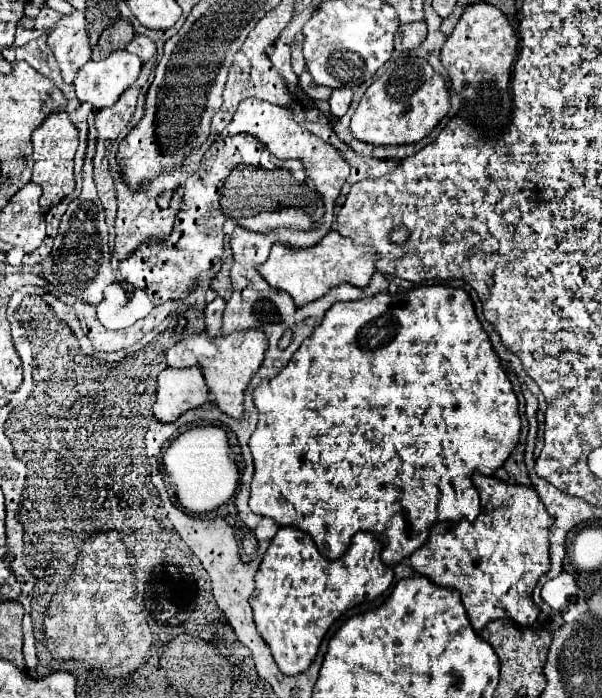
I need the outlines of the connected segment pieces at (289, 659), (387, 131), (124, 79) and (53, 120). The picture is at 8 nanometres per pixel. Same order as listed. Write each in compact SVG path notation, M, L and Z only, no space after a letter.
M293 526L279 528L279 532L271 540L271 546L267 548L263 562L255 574L255 590L249 598L249 604L253 608L253 620L255 620L257 632L261 634L265 644L271 648L275 664L279 666L279 670L283 674L295 676L295 674L305 672L311 666L329 626L345 610L349 610L355 604L361 604L365 600L375 600L391 586L393 570L381 562L381 556L379 556L381 548L383 548L381 542L371 532L369 534L357 532L349 544L349 550L345 550L345 554L339 560L327 560L317 552L311 536L307 536L307 532L301 532Z
M407 54L395 60L363 94L351 116L353 138L373 146L397 146L423 140L447 114L449 90L445 80L427 64L427 60Z
M117 50L113 54L109 54L103 60L89 60L75 76L75 92L79 102L89 102L95 110L105 108L105 106L113 106L119 96L139 78L141 72L141 60L137 56L131 56L127 50Z
M53 112L33 132L31 140L33 140L33 182L37 182L43 188L39 204L41 210L47 212L51 206L59 204L65 196L69 196L75 190L73 156L77 150L79 136L77 136L77 128L71 124L65 112Z

